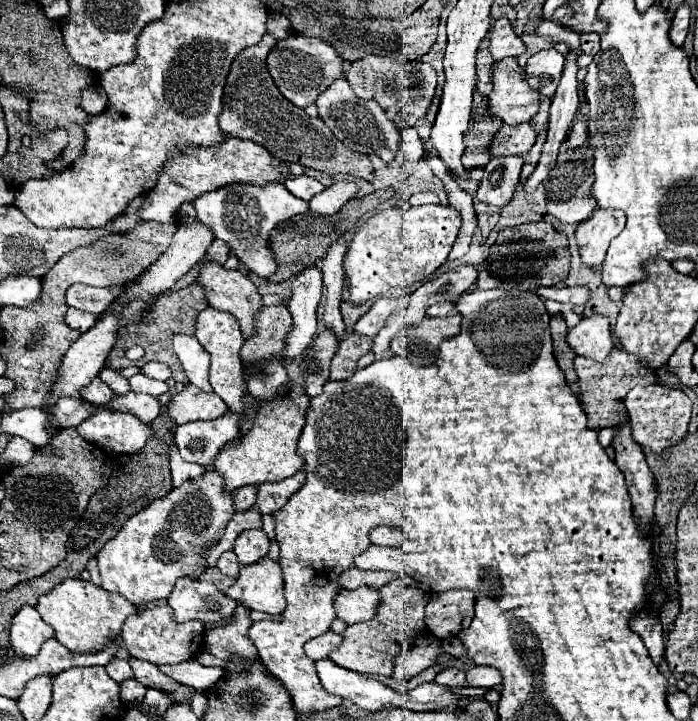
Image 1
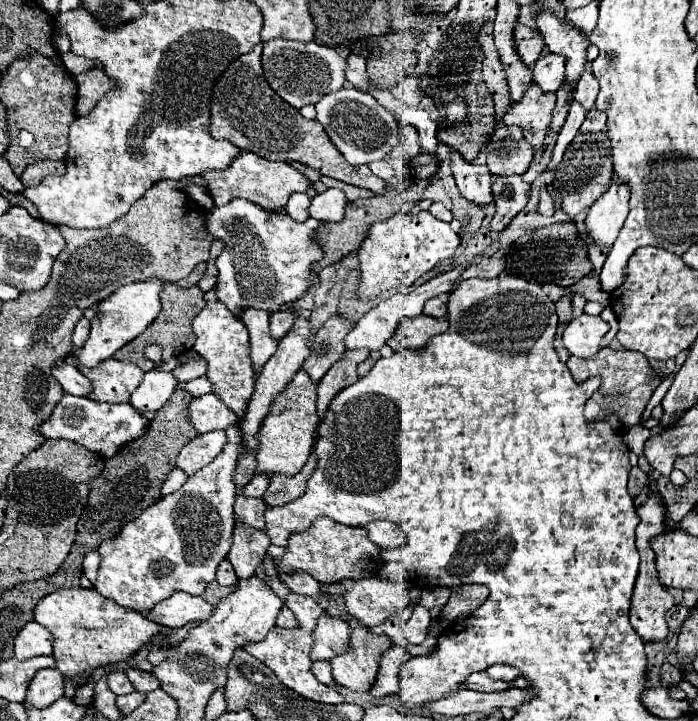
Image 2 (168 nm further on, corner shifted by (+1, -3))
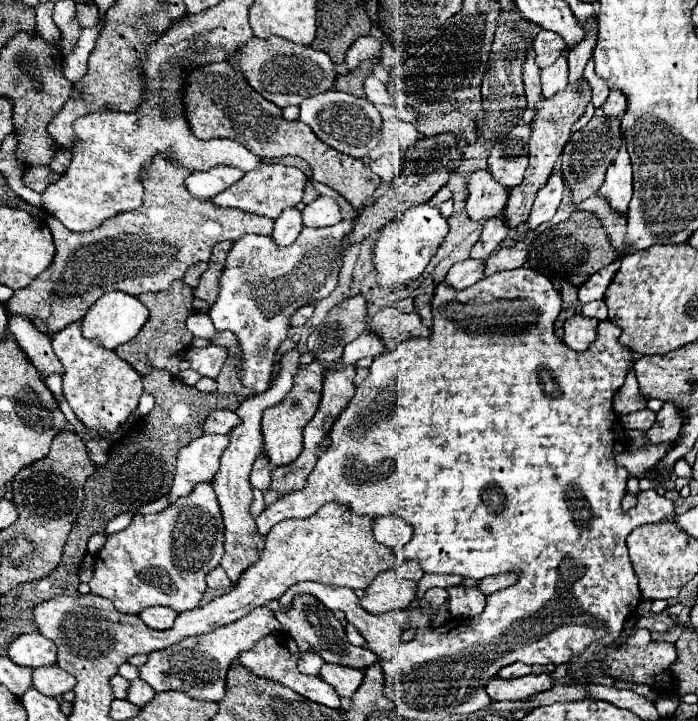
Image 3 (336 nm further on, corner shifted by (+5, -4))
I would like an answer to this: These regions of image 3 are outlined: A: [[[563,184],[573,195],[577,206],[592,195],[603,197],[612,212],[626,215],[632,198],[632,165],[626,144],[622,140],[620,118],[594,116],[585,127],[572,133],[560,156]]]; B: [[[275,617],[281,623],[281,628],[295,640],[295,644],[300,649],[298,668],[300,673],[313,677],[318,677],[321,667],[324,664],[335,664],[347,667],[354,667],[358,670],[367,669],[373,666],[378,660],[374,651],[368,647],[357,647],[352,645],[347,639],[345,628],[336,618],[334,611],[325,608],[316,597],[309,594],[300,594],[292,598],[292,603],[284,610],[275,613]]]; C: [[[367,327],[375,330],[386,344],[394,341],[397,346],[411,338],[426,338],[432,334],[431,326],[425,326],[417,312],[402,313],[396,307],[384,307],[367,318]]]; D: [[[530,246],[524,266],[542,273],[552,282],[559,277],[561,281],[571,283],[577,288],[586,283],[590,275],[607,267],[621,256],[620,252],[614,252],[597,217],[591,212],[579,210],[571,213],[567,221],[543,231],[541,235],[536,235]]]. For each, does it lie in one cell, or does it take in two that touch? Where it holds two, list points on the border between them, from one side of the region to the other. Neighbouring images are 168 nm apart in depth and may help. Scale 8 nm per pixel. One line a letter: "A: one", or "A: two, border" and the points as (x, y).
A: two, border (623, 143), (606, 168), (603, 182), (597, 191), (598, 193)
B: two, border (300, 652), (314, 651), (324, 663)
C: one
D: one

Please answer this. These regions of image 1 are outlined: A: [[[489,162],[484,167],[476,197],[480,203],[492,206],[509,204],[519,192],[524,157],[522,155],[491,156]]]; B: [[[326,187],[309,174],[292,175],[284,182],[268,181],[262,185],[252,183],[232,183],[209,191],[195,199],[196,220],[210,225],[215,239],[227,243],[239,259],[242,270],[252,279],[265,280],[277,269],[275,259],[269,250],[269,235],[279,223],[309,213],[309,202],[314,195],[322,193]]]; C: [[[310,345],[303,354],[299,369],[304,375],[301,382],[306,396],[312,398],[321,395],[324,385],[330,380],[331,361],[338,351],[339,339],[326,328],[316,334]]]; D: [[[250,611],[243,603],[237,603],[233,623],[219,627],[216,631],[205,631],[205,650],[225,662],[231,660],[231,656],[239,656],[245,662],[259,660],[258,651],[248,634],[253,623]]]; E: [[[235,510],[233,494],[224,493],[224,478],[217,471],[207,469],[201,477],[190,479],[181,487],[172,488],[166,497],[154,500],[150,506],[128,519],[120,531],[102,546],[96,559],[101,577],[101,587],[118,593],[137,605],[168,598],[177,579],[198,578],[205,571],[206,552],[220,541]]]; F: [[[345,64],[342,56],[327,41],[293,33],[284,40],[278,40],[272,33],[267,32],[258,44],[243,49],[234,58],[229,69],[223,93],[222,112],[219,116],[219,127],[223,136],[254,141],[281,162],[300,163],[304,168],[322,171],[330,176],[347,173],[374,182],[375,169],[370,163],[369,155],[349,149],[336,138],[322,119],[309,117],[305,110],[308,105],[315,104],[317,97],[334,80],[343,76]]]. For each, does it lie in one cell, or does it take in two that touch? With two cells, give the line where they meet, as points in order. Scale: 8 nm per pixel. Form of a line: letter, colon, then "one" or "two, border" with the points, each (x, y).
A: one
B: two, border (283, 182), (295, 196), (308, 202)
C: one
D: one
E: one
F: two, border (279, 40), (267, 54), (267, 71), (279, 91), (293, 104), (304, 109)

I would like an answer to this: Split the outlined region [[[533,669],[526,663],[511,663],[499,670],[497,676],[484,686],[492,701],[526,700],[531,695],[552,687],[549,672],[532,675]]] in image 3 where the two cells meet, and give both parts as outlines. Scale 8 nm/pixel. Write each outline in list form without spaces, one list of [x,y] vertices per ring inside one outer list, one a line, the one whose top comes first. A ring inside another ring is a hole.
[[[516,662],[502,667],[502,669],[499,670],[499,673],[497,673],[497,676],[501,679],[515,679],[532,673],[533,669],[531,666],[526,665],[526,663]]]
[[[549,672],[540,675],[525,675],[515,679],[501,679],[495,676],[484,686],[492,701],[526,700],[531,695],[546,691],[552,687]]]

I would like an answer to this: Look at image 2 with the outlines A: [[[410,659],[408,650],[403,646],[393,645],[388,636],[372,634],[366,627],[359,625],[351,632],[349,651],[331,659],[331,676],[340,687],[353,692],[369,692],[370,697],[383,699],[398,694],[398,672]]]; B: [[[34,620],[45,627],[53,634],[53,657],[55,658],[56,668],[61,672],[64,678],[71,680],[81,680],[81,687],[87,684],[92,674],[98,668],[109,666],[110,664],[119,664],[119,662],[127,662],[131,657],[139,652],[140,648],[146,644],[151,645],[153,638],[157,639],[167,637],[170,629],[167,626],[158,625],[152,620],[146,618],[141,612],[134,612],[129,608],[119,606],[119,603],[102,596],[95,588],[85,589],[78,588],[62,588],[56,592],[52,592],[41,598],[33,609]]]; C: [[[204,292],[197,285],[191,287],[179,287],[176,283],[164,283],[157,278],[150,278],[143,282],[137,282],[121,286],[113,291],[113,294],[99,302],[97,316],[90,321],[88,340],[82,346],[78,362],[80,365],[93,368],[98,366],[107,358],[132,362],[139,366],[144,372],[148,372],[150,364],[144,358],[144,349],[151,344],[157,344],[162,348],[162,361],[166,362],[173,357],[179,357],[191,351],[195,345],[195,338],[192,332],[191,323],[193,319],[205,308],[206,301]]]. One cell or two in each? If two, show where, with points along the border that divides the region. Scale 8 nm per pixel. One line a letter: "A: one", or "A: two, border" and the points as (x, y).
A: two, border (394, 645), (391, 645), (380, 656), (378, 670), (375, 674), (376, 677), (368, 691)
B: one
C: two, border (165, 284), (158, 293), (160, 309), (157, 315), (142, 332), (125, 343), (112, 356)

